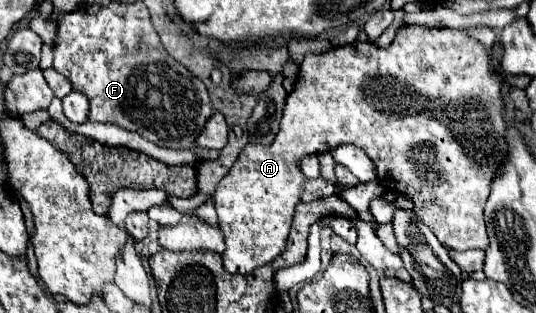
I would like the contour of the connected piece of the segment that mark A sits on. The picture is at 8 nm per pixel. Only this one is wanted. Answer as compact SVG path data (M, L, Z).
M420 25L400 27L396 33L396 39L386 49L380 49L374 43L366 41L366 43L352 43L346 47L336 47L336 49L330 49L328 53L322 53L322 55L308 55L300 65L300 75L296 77L294 91L286 99L284 117L280 121L280 131L276 133L272 145L248 143L242 149L242 153L238 155L238 161L232 165L232 169L226 173L226 177L216 187L214 203L216 203L220 229L224 233L224 243L226 243L226 251L222 255L224 269L228 273L246 275L246 273L252 273L254 269L266 265L268 261L276 259L286 249L286 241L288 241L290 225L292 225L292 217L294 217L294 207L300 203L302 185L306 181L306 175L300 169L300 161L308 155L328 153L340 145L360 147L370 157L370 161L376 165L376 175L378 175L378 181L382 183L382 187L386 191L394 191L398 195L410 197L414 203L412 211L414 211L414 215L418 215L418 221L428 225L430 231L438 237L438 241L444 247L456 249L456 251L468 251L468 249L486 251L488 249L488 235L486 235L486 225L484 225L484 215L482 215L484 203L490 195L490 185L492 185L494 177L498 177L498 173L502 171L502 165L508 157L506 125L502 119L502 97L500 97L500 91L502 91L502 73L498 73L500 61L502 61L502 45L500 43L492 45L492 49L486 49L486 45L482 45L480 41L470 37L470 33L464 29L430 29L430 27L420 27Z

